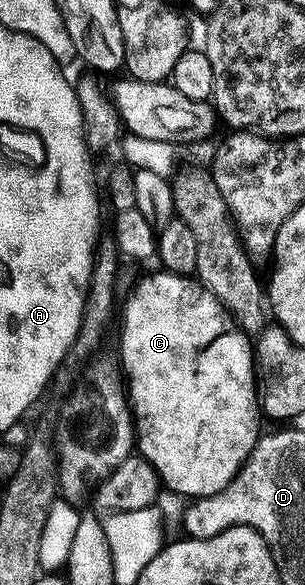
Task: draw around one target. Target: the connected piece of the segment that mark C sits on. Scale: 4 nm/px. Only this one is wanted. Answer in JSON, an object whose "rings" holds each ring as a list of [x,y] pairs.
{"rings":[[[158,272],[151,274],[131,294],[127,307],[123,310],[123,331],[119,334],[119,353],[117,358],[121,363],[122,372],[125,375],[126,389],[129,391],[129,405],[135,424],[135,437],[137,450],[146,458],[154,470],[159,473],[159,481],[167,486],[175,494],[188,494],[188,499],[207,498],[210,494],[221,492],[239,473],[240,468],[251,449],[261,437],[259,430],[259,418],[261,419],[261,407],[257,397],[257,371],[255,369],[255,356],[253,342],[249,335],[239,327],[238,322],[232,317],[229,310],[219,302],[217,296],[203,286],[203,283],[191,276],[182,274],[169,274]]]}

